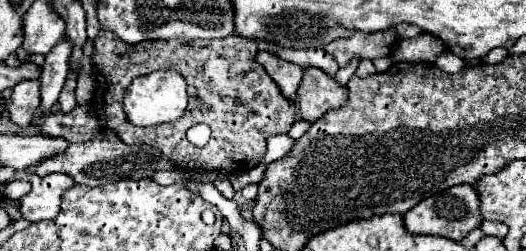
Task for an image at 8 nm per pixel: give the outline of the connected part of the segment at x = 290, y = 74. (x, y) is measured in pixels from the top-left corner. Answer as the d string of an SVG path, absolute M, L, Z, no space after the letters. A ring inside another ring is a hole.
M264 50L258 52L256 60L258 60L258 64L264 66L268 76L278 84L280 92L288 100L292 100L296 90L298 90L298 86L300 86L300 80L302 80L302 68L292 64L292 62L282 60L282 58L278 58L278 56L270 54L270 52L264 52Z

